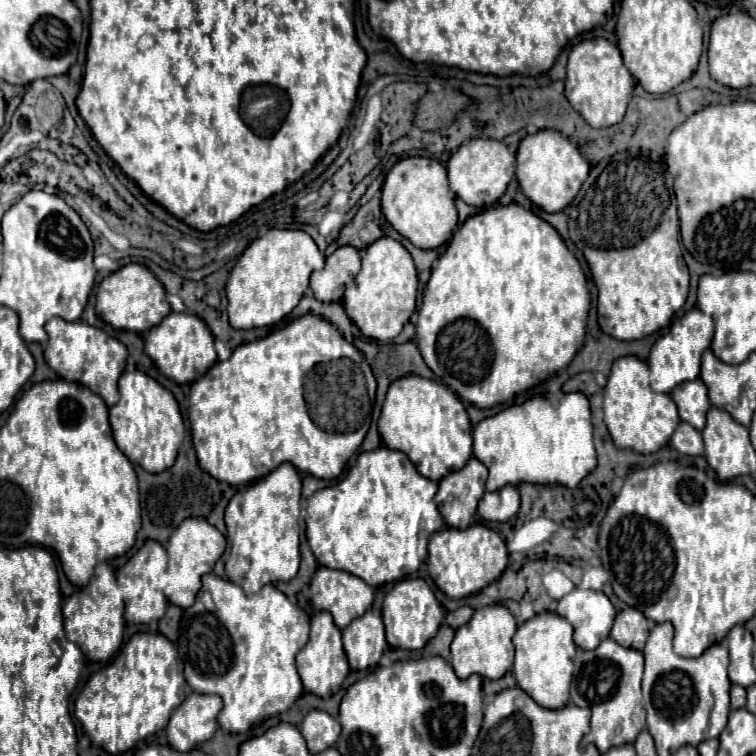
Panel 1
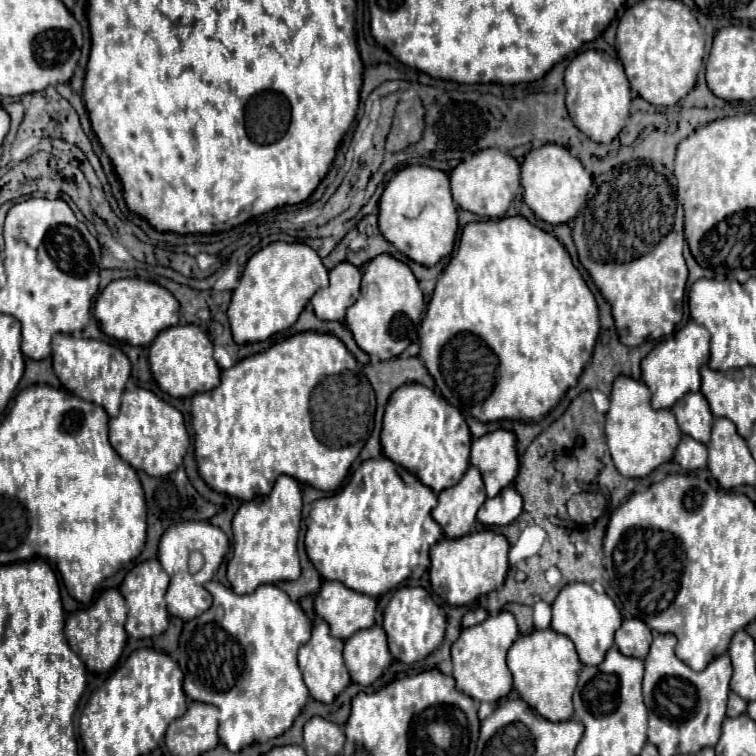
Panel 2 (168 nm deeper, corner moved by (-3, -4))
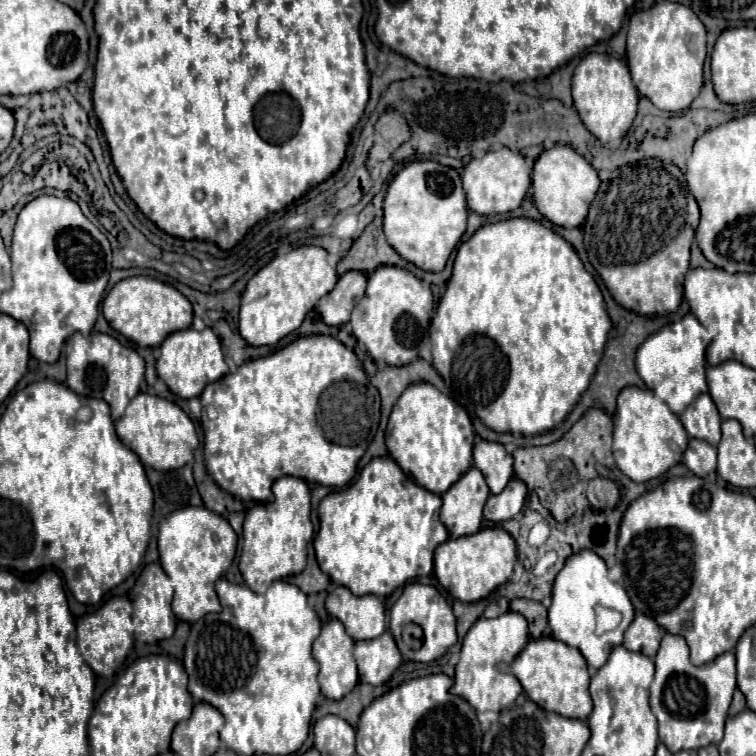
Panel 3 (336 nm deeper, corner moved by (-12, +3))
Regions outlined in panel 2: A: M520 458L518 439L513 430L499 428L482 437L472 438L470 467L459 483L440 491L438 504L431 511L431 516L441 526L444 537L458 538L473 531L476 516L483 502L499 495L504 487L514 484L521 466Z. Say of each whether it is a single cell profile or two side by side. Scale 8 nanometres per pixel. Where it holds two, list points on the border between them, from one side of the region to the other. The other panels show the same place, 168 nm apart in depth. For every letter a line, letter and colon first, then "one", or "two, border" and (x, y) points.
A: two, border (470, 465), (472, 464), (480, 473), (488, 497)

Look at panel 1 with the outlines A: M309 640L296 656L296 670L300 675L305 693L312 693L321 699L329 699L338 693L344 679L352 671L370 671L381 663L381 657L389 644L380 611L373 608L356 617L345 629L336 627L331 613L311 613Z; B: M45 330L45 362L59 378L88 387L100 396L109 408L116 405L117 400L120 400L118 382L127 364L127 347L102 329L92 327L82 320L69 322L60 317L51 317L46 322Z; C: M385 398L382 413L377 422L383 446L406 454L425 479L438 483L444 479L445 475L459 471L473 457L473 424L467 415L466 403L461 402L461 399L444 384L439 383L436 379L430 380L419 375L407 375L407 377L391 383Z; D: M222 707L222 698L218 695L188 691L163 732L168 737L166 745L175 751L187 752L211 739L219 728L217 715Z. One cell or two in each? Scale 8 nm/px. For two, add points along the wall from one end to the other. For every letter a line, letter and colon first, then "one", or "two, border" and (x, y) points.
A: two, border (341, 629), (342, 647), (348, 666), (351, 669)
B: one
C: one
D: one

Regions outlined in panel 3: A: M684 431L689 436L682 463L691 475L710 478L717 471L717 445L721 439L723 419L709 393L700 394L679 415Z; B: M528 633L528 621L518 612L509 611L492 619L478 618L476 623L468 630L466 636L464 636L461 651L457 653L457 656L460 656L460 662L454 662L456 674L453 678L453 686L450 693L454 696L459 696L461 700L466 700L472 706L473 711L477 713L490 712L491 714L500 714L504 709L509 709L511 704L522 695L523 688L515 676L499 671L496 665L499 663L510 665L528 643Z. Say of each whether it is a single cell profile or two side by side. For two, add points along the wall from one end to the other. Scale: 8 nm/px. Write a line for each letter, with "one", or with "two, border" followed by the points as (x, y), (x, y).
A: two, border (689, 439), (703, 439), (716, 447)
B: one

